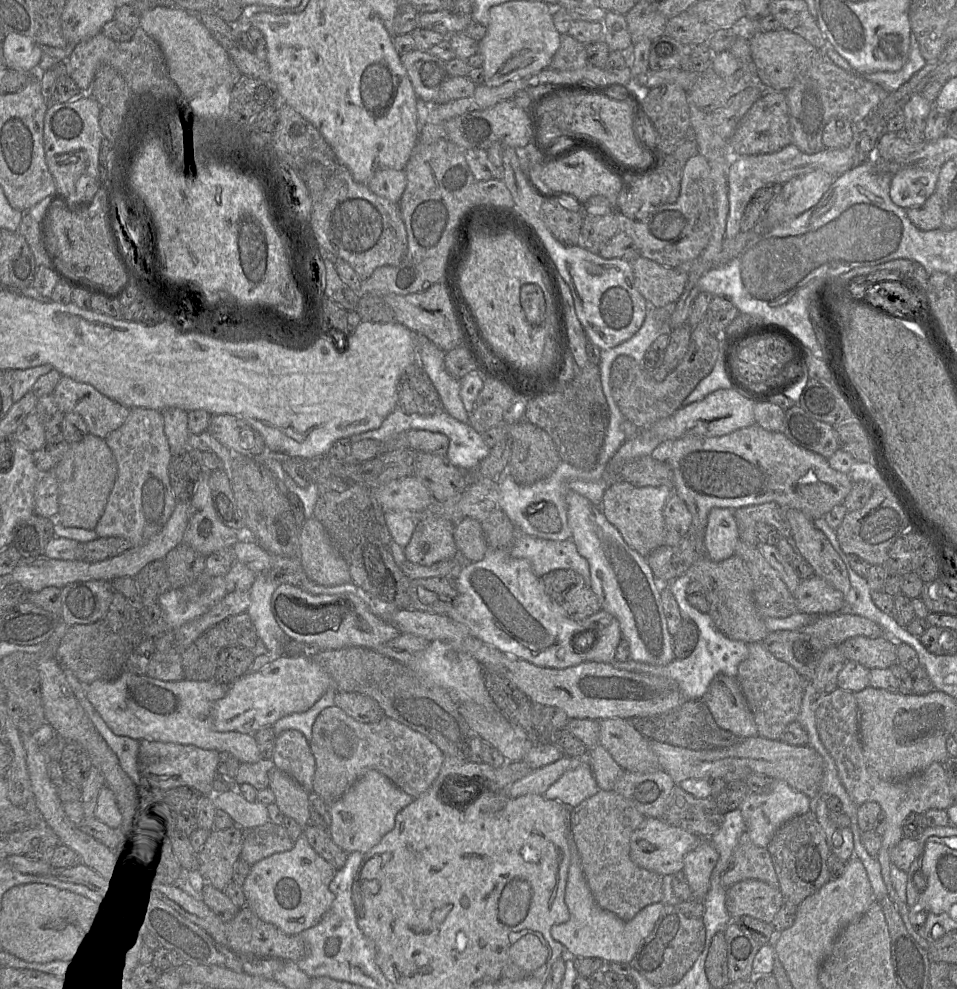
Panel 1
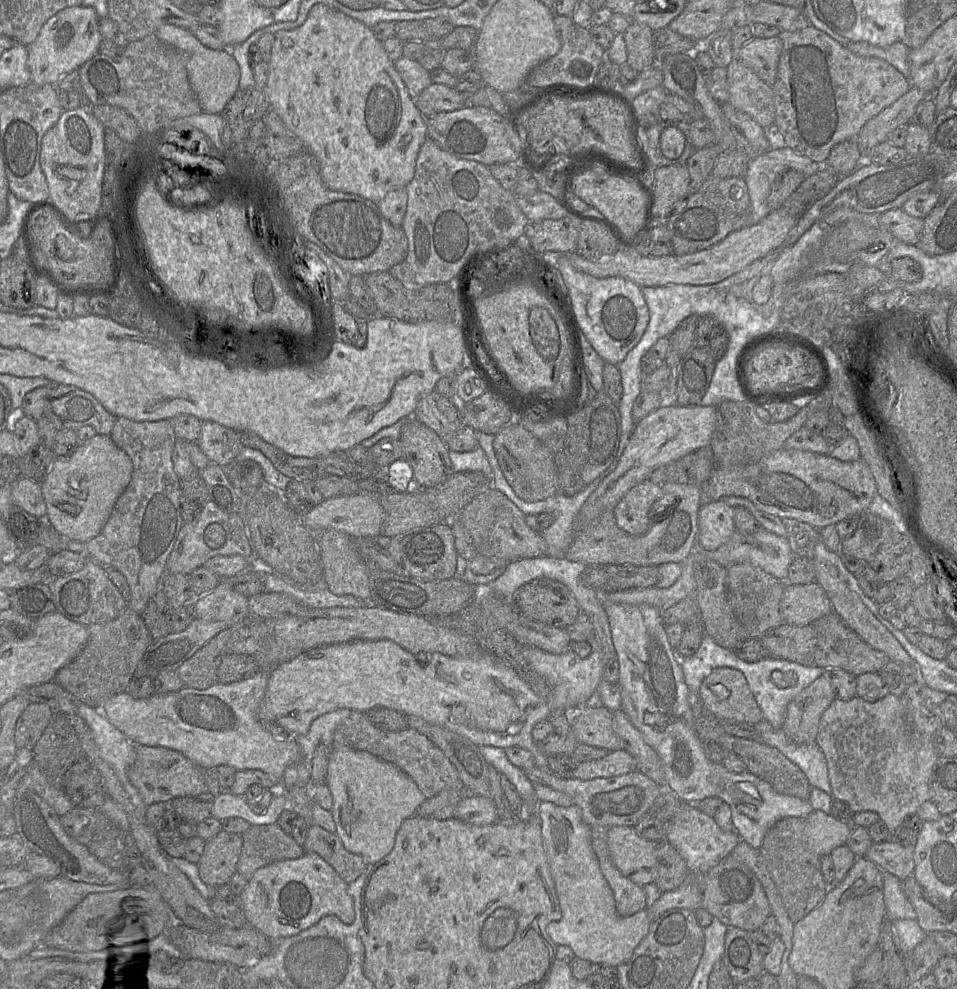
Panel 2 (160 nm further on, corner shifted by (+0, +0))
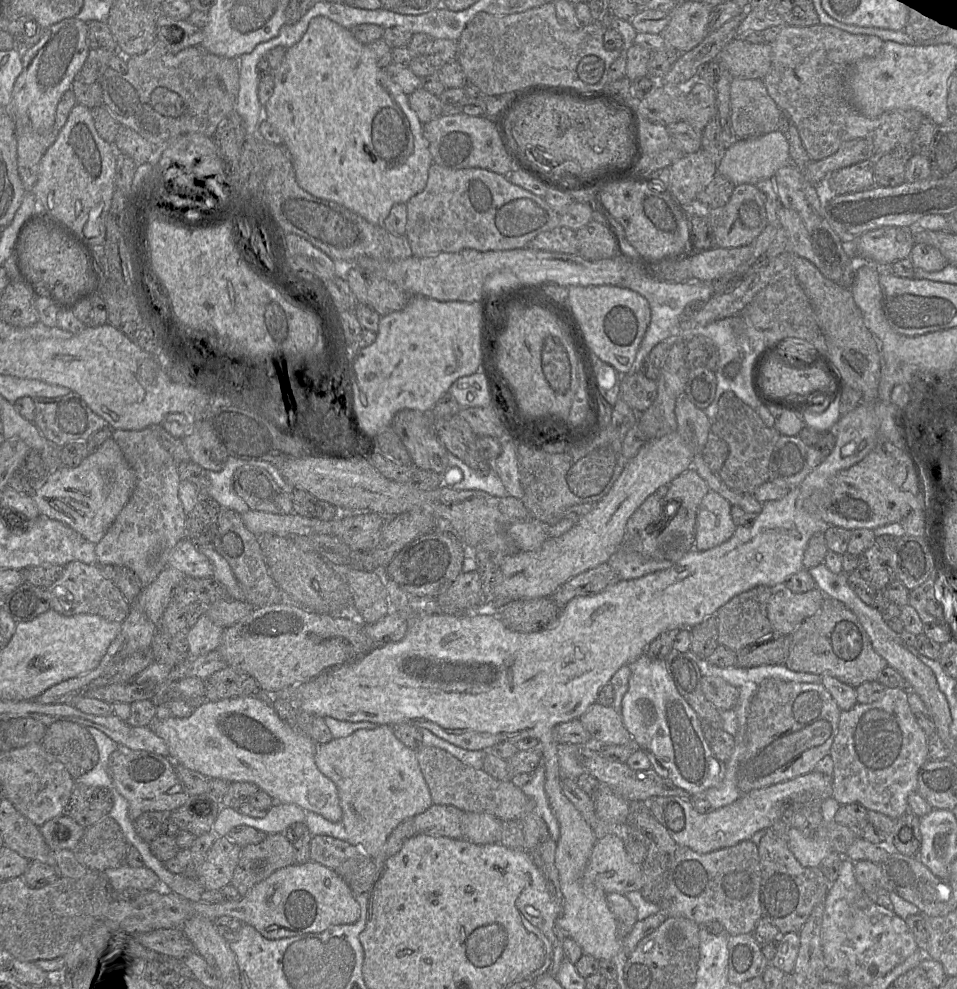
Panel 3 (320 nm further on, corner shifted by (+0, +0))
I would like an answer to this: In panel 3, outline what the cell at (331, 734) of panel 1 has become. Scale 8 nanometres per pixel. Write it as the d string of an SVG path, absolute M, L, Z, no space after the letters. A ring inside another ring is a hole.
M422 746L415 751L433 804L452 805L464 812L487 813L503 821L519 821L526 814L534 812L534 800L511 781L497 780L483 769L474 769L441 748Z

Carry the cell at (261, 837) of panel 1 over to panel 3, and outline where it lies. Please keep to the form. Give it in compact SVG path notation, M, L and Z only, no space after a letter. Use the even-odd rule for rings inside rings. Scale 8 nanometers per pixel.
M282 833L267 834L262 842L241 847L231 883L242 897L258 882L294 863L292 843Z

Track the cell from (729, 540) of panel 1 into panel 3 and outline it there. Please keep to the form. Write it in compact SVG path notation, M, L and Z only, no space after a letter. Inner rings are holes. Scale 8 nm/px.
M709 490L703 498L696 517L694 549L706 551L727 540L737 526L731 516L732 505L715 491Z

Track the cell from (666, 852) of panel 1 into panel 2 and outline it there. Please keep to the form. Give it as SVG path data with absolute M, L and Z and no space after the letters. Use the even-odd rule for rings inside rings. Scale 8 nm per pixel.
M615 826L607 831L608 849L614 865L640 886L656 879L658 843L641 837L632 826Z

